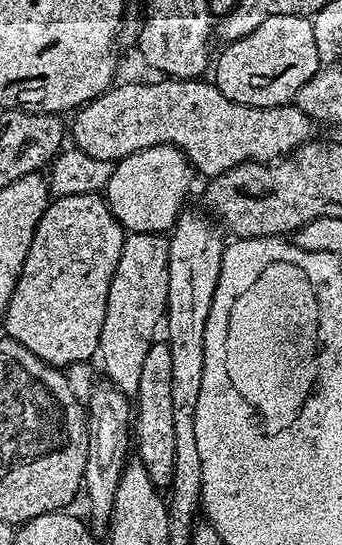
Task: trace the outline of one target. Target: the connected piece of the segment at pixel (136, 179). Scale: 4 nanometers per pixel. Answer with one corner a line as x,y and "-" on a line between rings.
153,145
123,157
112,168
105,190
111,213
124,230
160,233
170,230
184,208
193,166
176,145

